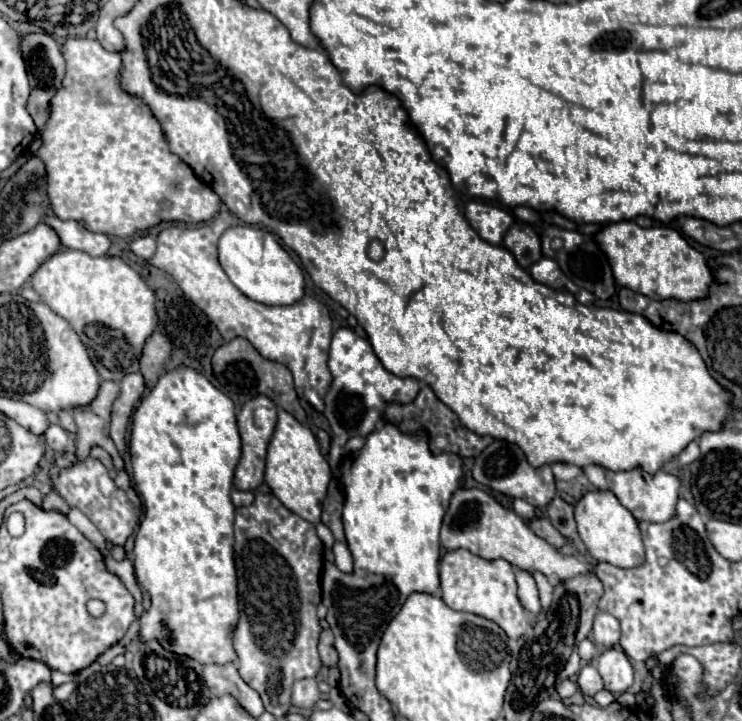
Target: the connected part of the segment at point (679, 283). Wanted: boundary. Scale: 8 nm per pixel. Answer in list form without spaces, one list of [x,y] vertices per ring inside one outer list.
[[[616,222],[608,224],[596,240],[612,264],[616,282],[652,300],[700,300],[710,294],[710,284],[716,280],[706,256],[692,248],[674,228],[640,228],[636,222]]]

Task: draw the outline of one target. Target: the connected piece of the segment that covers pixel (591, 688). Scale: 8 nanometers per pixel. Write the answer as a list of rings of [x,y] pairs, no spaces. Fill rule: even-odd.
[[[584,666],[584,668],[580,670],[578,686],[580,686],[582,694],[586,694],[586,696],[594,696],[594,694],[598,694],[600,690],[604,690],[602,678],[600,678],[600,674],[598,674],[598,670],[596,670],[594,666]]]

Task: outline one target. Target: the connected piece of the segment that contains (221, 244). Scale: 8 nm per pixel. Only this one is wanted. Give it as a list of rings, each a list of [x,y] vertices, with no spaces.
[[[244,224],[228,228],[218,240],[218,260],[232,284],[244,296],[260,304],[286,306],[298,302],[304,296],[304,274],[300,266],[268,230]]]

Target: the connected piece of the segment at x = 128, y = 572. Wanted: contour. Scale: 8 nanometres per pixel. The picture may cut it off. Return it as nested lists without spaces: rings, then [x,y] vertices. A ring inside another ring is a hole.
[[[122,562],[118,568],[116,568],[116,576],[122,580],[122,584],[128,588],[128,592],[134,596],[136,602],[142,602],[142,592],[140,592],[140,586],[136,582],[136,576],[134,576],[134,570],[132,570],[132,562]]]

